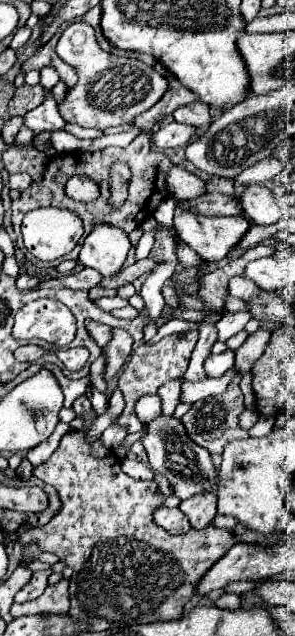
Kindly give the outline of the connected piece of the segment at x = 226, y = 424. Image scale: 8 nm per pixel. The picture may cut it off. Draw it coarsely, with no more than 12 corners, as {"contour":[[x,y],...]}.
{"contour":[[241,374],[219,396],[181,418],[189,438],[211,454],[239,438],[245,410]]}

